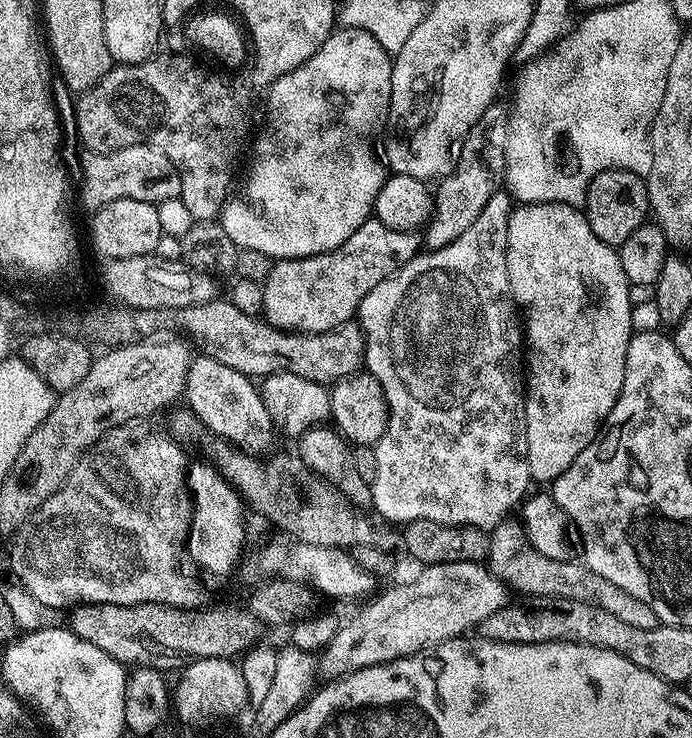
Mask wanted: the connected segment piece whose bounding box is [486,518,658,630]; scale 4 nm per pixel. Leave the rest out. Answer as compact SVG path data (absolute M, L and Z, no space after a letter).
M519 519L503 520L499 526L491 529L486 564L492 575L499 578L500 583L511 591L513 588L516 592L529 592L536 596L532 598L561 596L571 600L587 600L602 610L610 610L614 618L622 618L622 622L638 626L642 630L650 630L658 623L654 610L650 610L646 602L634 598L634 594L626 594L626 590L614 586L614 582L606 582L606 578L594 574L594 570L590 570L583 563L546 558L546 554L534 550Z

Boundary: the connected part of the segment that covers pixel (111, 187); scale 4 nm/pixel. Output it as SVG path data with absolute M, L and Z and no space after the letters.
M151 142L113 152L84 150L81 153L80 168L84 171L84 181L80 184L80 200L89 208L89 213L94 214L110 202L118 202L118 198L134 198L154 205L166 199L180 198L180 175L174 162L170 162L164 151Z

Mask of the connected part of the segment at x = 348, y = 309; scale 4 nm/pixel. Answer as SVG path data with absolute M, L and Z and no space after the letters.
M369 218L364 221L362 227L342 246L338 246L333 252L323 252L317 256L303 256L297 260L276 260L273 263L270 274L263 282L264 310L263 319L275 328L281 328L286 332L325 332L331 328L337 328L340 324L347 324L359 313L362 298L378 286L390 274L394 274L401 264L411 260L417 255L417 237L410 232L390 230L382 221Z

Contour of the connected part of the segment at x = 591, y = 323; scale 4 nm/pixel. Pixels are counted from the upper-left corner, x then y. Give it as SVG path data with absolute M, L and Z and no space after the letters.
M520 204L513 207L512 212L508 216L508 229L506 230L506 270L508 271L508 285L512 291L512 299L519 311L522 313L522 332L526 337L526 395L524 397L524 409L526 410L526 450L528 451L528 465L530 466L530 474L532 480L545 480L551 482L558 479L560 475L570 466L570 462L574 462L574 458L578 458L578 454L582 454L582 450L586 450L586 446L590 446L590 442L595 440L601 431L602 425L607 421L610 410L618 402L618 394L622 390L622 378L624 377L624 367L626 366L626 350L630 338L634 334L632 328L632 296L630 285L626 274L622 270L622 262L620 261L620 253L617 249L611 248L606 242L602 242L602 238L598 238L598 234L594 234L594 230L590 230L590 222L587 215L580 208L571 208L569 204Z

